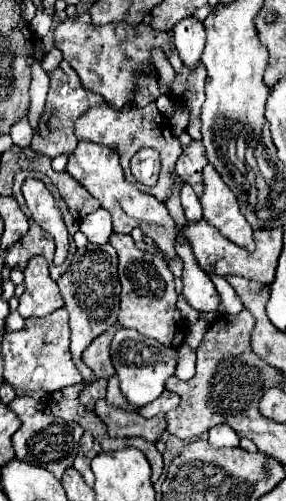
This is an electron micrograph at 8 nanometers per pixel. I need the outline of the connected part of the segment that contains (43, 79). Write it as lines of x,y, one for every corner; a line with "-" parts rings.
35,55
35,63
31,65
33,69
33,81
31,81
31,111
29,113
29,121
33,125
33,129
37,129
37,123
39,123
39,117
43,113
43,107
45,107
45,97
47,97
47,89
49,89
49,77
47,73
37,65
37,55

